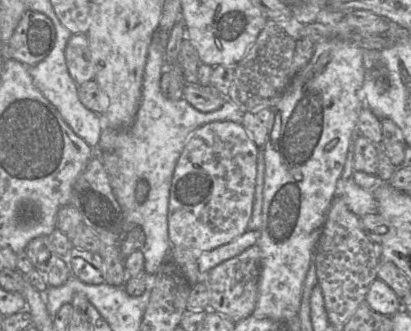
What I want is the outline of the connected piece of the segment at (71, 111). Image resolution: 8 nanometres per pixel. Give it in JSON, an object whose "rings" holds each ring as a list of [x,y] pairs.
{"rings":[[[58,18],[50,20],[54,25],[56,33],[54,47],[45,59],[37,65],[29,67],[29,73],[36,87],[56,107],[72,130],[95,150],[99,145],[103,129],[108,125],[104,116],[89,110],[79,100],[78,85],[68,71],[65,57],[66,45],[73,34],[62,25]]]}

